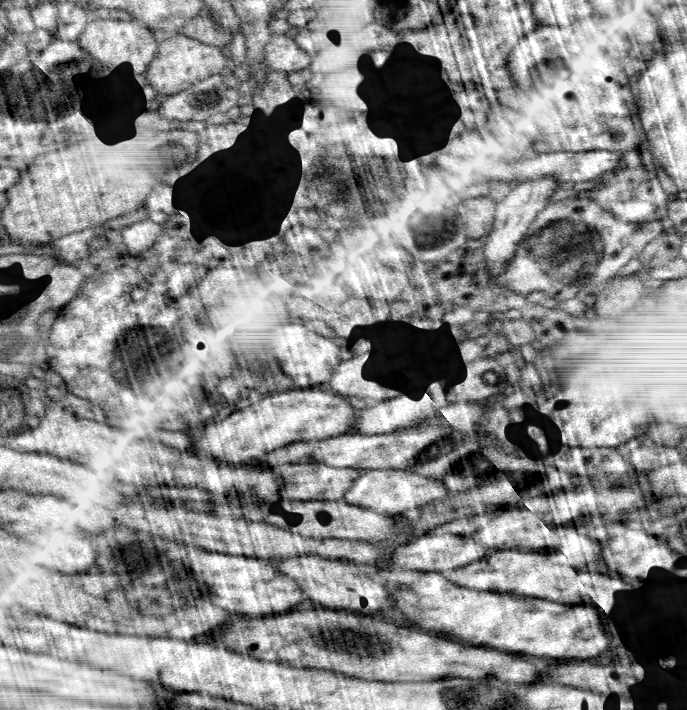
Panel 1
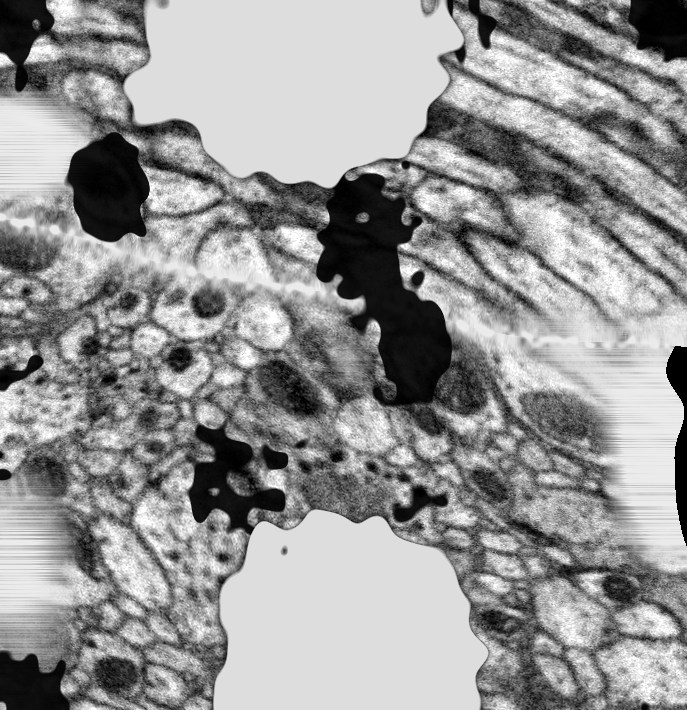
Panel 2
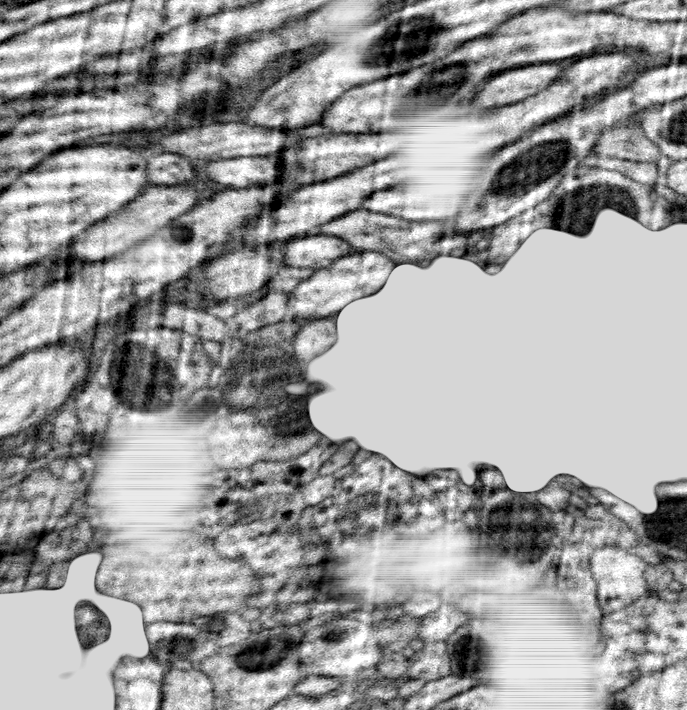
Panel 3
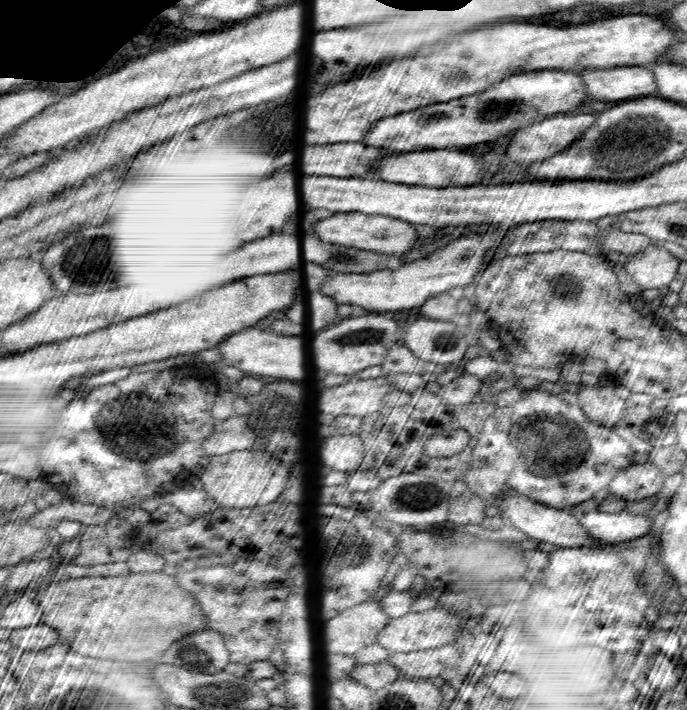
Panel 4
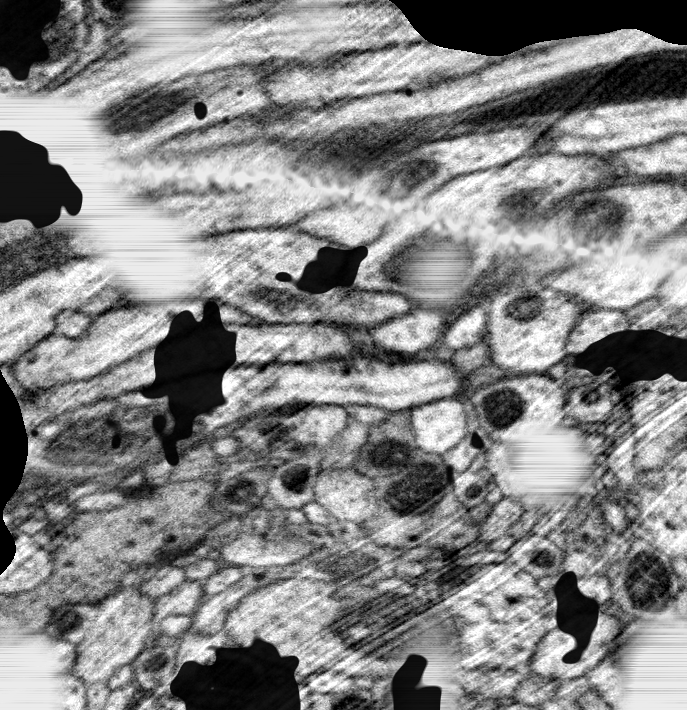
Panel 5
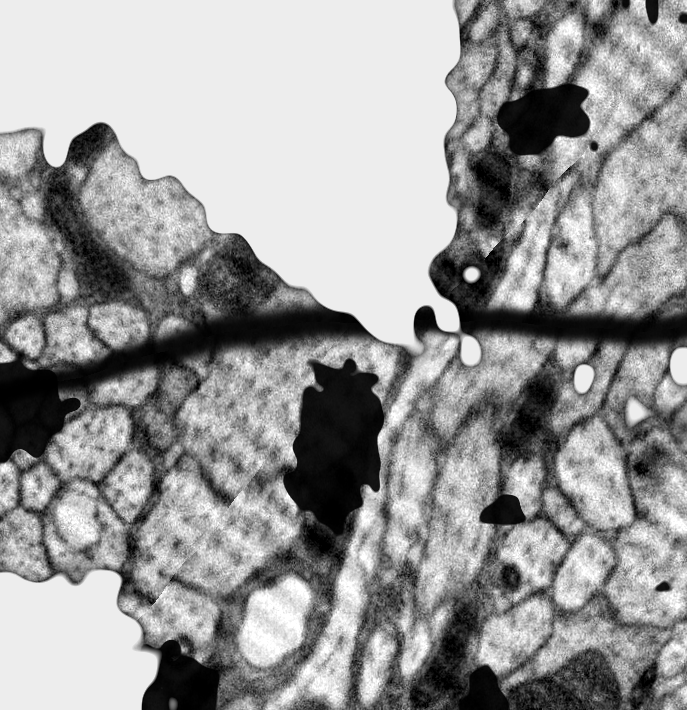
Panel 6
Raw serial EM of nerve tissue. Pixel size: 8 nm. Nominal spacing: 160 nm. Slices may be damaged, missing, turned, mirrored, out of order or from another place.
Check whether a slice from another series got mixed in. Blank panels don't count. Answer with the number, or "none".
6

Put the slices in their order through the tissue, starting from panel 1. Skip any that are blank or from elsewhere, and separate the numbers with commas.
1, 4, 3, 2, 5

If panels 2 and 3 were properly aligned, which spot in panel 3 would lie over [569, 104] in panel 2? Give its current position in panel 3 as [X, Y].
[46, 67]

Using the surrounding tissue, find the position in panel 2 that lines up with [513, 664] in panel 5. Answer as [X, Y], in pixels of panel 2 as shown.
[171, 594]

